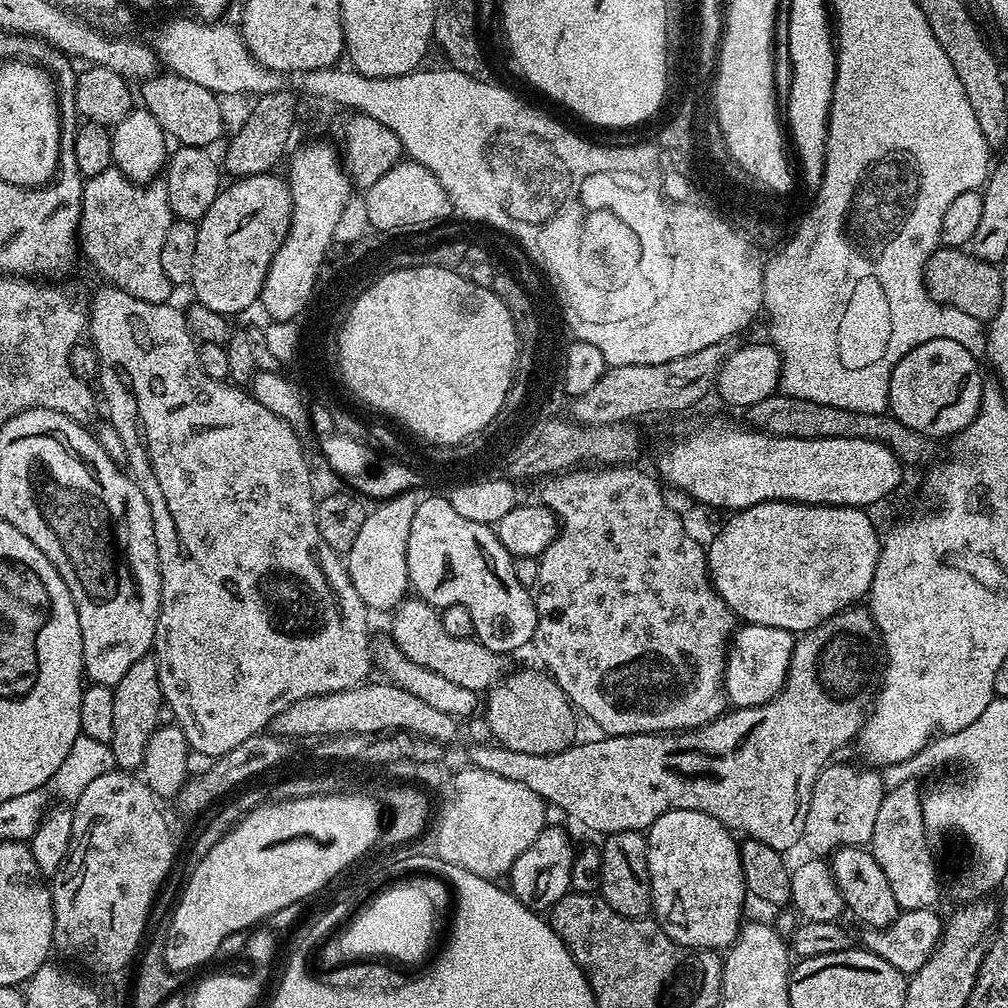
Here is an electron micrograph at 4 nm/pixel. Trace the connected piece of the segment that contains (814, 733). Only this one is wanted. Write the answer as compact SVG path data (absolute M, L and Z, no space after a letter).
M853 606L834 614L826 622L811 628L809 632L803 633L797 639L788 673L784 679L784 684L780 688L780 693L772 700L758 706L749 708L733 707L725 711L724 715L717 720L712 720L706 726L694 728L690 732L677 732L675 734L653 734L650 732L639 732L629 736L605 735L604 740L588 740L585 744L576 742L571 747L561 752L548 753L542 756L538 753L522 754L522 750L510 750L506 745L499 742L489 744L472 744L469 747L468 756L471 767L490 770L490 774L498 774L502 778L510 778L510 782L522 782L522 786L534 790L548 804L560 806L564 809L569 821L577 820L584 828L589 828L592 832L607 834L610 832L644 832L662 814L670 810L698 810L702 814L710 814L718 822L722 822L724 827L736 834L743 834L747 839L766 842L774 850L781 854L787 853L787 848L799 845L804 838L804 827L806 826L806 814L810 810L810 794L814 790L814 782L823 768L828 767L832 756L843 744L851 745L860 734L860 727L868 719L870 709L874 704L874 689L878 684L878 673L882 668L882 645L880 642L880 631L876 628L876 623L872 620L872 615L867 607Z

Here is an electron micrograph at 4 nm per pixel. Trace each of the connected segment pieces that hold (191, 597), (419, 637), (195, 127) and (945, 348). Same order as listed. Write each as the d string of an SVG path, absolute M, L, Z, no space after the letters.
M100 286L100 287L104 287L104 288L100 288L100 289L98 289L98 290L97 290L97 292L96 292L96 297L94 297L94 298L93 298L93 300L92 300L92 304L91 304L91 300L90 300L90 307L89 307L89 308L88 308L88 309L87 309L87 312L86 312L86 332L87 332L87 335L88 335L88 336L89 336L89 337L90 337L90 336L91 336L91 335L92 335L92 337L90 337L90 343L91 343L91 345L92 345L92 346L93 346L93 348L95 348L95 350L96 350L96 353L97 353L97 362L98 362L98 364L99 364L99 373L98 373L98 383L99 383L99 382L100 382L100 388L101 388L101 389L100 389L100 388L99 388L99 391L100 391L100 392L101 392L101 393L102 393L102 400L103 400L103 403L104 403L104 400L105 400L105 402L106 402L106 403L108 403L108 412L106 412L106 416L107 416L107 419L109 419L109 420L111 420L111 421L112 421L112 424L113 424L113 426L115 426L115 428L116 428L116 429L117 429L117 430L118 430L118 434L122 434L122 442L126 442L126 454L127 454L127 455L128 455L128 462L127 462L127 467L128 467L128 468L129 468L129 469L130 469L130 472L131 472L131 475L132 475L132 476L133 476L133 477L134 477L134 479L135 479L135 481L136 481L136 483L137 483L137 484L139 484L139 486L140 486L140 488L141 488L141 489L142 489L142 490L143 490L143 492L144 492L144 495L145 495L145 496L147 496L147 498L148 498L148 505L149 505L149 506L150 506L150 510L151 510L151 511L152 511L152 521L153 521L153 522L154 522L154 538L155 538L155 539L156 539L156 545L157 545L157 546L158 546L158 562L159 562L159 563L160 563L160 613L159 613L159 614L158 614L158 626L157 626L157 627L156 627L156 642L155 642L155 645L154 645L154 655L155 655L155 657L156 657L156 665L157 665L157 666L158 666L158 682L159 682L159 683L160 683L160 689L161 689L161 690L162 690L162 694L163 694L163 695L164 695L164 702L165 702L165 705L166 705L166 708L167 708L167 711L169 711L169 710L170 710L170 711L172 711L172 716L173 716L173 717L172 717L172 716L171 716L171 719L172 719L172 720L173 720L173 721L174 721L174 723L175 723L175 725L176 725L176 727L177 727L177 728L180 728L180 729L181 729L181 730L182 730L182 734L186 734L186 738L187 738L187 739L188 739L188 746L189 746L189 749L191 749L191 751L194 751L194 752L201 752L201 753L202 753L202 754L210 754L210 755L211 755L211 756L213 756L213 758L219 758L219 757L221 757L221 756L225 756L225 754L227 754L227 753L228 753L228 752L229 752L229 751L230 751L230 750L234 750L234 746L242 746L242 742L246 742L246 738L250 738L250 737L251 737L251 736L258 736L258 735L261 735L261 733L263 733L263 732L264 732L264 731L265 731L265 729L267 729L267 728L268 728L268 727L269 727L269 725L271 725L271 723L272 723L272 720L273 720L273 718L275 718L275 717L276 717L276 715L278 715L278 713L280 713L280 712L281 712L281 711L282 711L282 710L286 710L286 709L287 709L287 708L289 708L289 706L290 706L290 705L291 705L291 704L293 704L293 703L294 703L294 702L298 702L298 701L299 701L299 700L301 700L301 699L302 699L302 698L306 698L306 697L307 697L307 696L317 696L317 695L318 695L318 694L330 694L330 693L331 693L331 692L337 692L337 691L338 691L338 690L346 690L346 689L347 689L347 688L355 688L355 687L356 687L356 685L358 685L358 684L363 684L363 683L365 683L365 681L367 681L367 680L368 680L368 679L369 679L369 676L368 676L368 671L370 671L370 670L371 670L371 668L374 668L374 640L371 640L371 638L370 638L370 637L368 637L368 616L370 616L370 609L369 609L369 608L368 608L368 607L367 607L367 605L365 605L365 604L364 604L364 602L363 602L363 600L362 600L362 598L360 598L360 597L359 597L359 596L358 596L358 591L356 591L356 590L355 590L355 588L354 588L354 586L353 586L353 585L352 585L352 582L351 582L351 579L350 579L350 578L349 578L349 577L348 577L348 571L347 571L347 569L346 569L346 568L345 568L345 561L344 561L344 560L343 560L343 559L341 559L341 557L340 557L340 556L339 556L339 555L338 555L338 554L337 554L337 552L336 552L336 551L334 551L334 550L333 550L333 548L331 548L331 547L330 547L330 546L326 546L326 542L322 542L322 534L318 534L318 522L317 522L317 521L316 521L316 502L317 502L317 500L316 500L316 499L315 499L315 497L313 497L313 496L312 496L312 492L311 492L311 484L310 484L310 470L309 470L309 469L308 469L308 457L307 457L307 455L306 455L306 448L305 448L305 447L304 447L304 446L303 446L303 445L302 445L302 444L301 444L301 440L300 440L300 439L299 439L299 437L297 437L297 436L296 436L296 430L295 430L295 427L293 427L293 425L290 425L290 424L288 424L288 423L286 423L286 421L285 421L285 420L283 420L283 419L282 419L282 418L278 418L278 417L277 417L277 416L275 416L275 415L274 415L274 414L270 414L270 410L266 410L266 406L262 406L262 402L258 402L258 401L257 401L257 400L255 400L255 399L254 399L254 397L253 397L253 396L251 396L251 394L249 394L249 393L248 393L248 392L247 392L247 391L245 391L245 389L244 389L244 388L243 388L243 387L240 387L240 386L233 386L233 385L232 385L232 384L231 384L231 383L228 383L228 382L225 382L225 381L222 381L222 380L215 380L215 379L214 379L214 378L210 378L210 377L209 377L209 376L207 376L207 375L206 375L206 373L205 373L205 372L204 372L204 370L203 370L203 367L202 367L202 365L201 365L201 363L200 363L200 352L199 352L199 351L198 351L198 341L197 341L197 339L196 339L196 337L195 337L195 336L193 336L193 335L192 335L192 333L191 333L191 332L189 332L189 330L188 330L188 317L187 317L187 315L185 315L185 313L184 313L184 312L183 312L183 311L181 311L181 309L180 309L180 312L179 312L179 310L178 310L178 309L176 309L176 308L172 308L172 307L173 307L173 305L172 305L172 304L171 304L171 303L167 303L167 304L151 304L151 303L150 303L150 302L146 302L146 301L145 301L145 300L143 300L143 299L142 299L142 298L134 298L134 297L133 297L133 296L132 296L132 295L131 295L131 294L130 294L130 293L128 293L128 292L124 292L124 291L123 291L123 290L122 290L122 289L120 289L120 288L113 288L113 287L111 287L111 286Z
M412 596L403 600L393 611L392 617L391 639L410 661L462 688L477 694L485 693L503 680L510 670L509 657L505 653L492 651L473 637L460 639L447 634L440 612L419 597Z
M169 71L149 76L139 88L144 95L144 109L154 114L154 118L158 118L158 126L162 126L164 133L177 145L211 149L212 144L219 142L220 135L224 132L224 112L220 109L222 100L217 93L206 90L206 86L198 86L198 82L190 82Z
M934 338L930 342L922 342L922 346L914 346L914 350L910 350L910 354L906 354L906 358L902 358L890 374L888 407L891 415L923 436L955 437L980 412L980 398L986 383L985 377L980 377L980 363L977 357L970 354L970 350L966 350L966 346L950 342L950 338Z

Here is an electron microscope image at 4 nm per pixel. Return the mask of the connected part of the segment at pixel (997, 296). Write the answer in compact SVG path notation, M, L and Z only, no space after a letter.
M937 247L924 266L924 288L936 304L962 310L985 324L993 320L1001 309L1000 268L991 261L978 259L965 249Z

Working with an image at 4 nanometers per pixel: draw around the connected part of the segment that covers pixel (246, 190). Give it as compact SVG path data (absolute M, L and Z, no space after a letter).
M263 172L257 176L244 176L231 181L232 185L221 187L218 198L214 198L210 210L206 210L206 214L196 224L196 233L198 234L198 243L194 245L194 274L192 275L192 283L190 291L193 292L195 303L206 306L210 310L214 310L218 314L229 318L235 318L239 312L244 312L253 303L254 305L260 299L260 291L266 282L266 274L270 270L270 262L274 262L274 254L278 254L278 250L282 246L282 242L286 238L286 234L290 230L290 222L292 221L292 195L288 189L288 181L283 175L276 176L272 172Z

